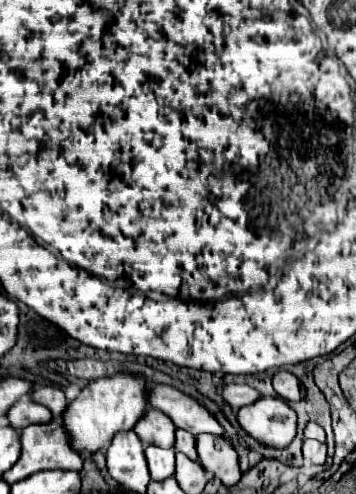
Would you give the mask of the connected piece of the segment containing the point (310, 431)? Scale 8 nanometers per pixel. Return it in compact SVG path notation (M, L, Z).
M308 422L306 428L304 428L304 438L314 438L318 442L324 442L326 434L324 434L324 430L316 422Z

